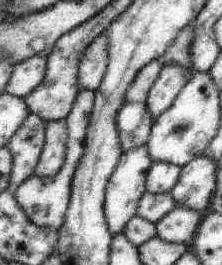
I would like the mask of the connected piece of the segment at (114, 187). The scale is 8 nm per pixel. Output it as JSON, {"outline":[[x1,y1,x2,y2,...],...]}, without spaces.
{"outline":[[146,145,123,152,113,175,109,178,104,197,104,216,111,235,122,234,125,226,137,215,137,202,146,192,146,179,152,166]]}

